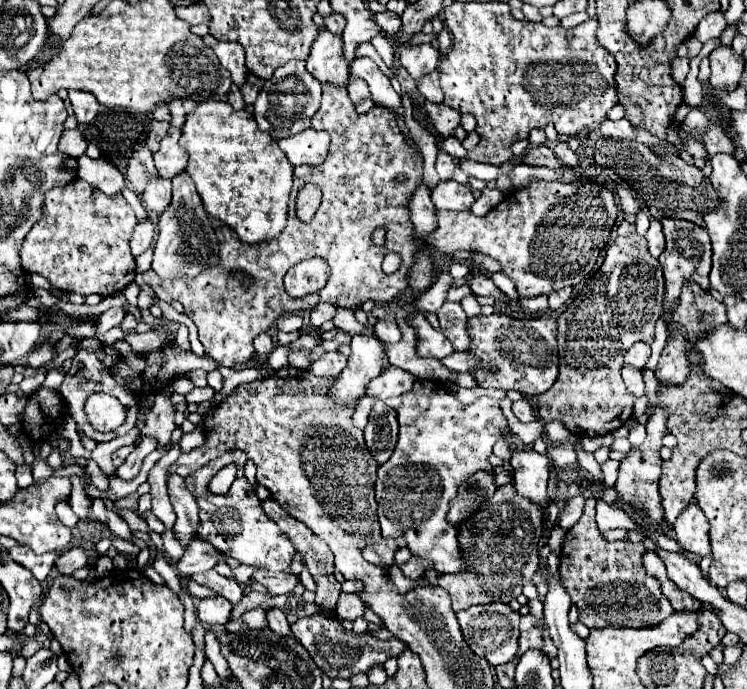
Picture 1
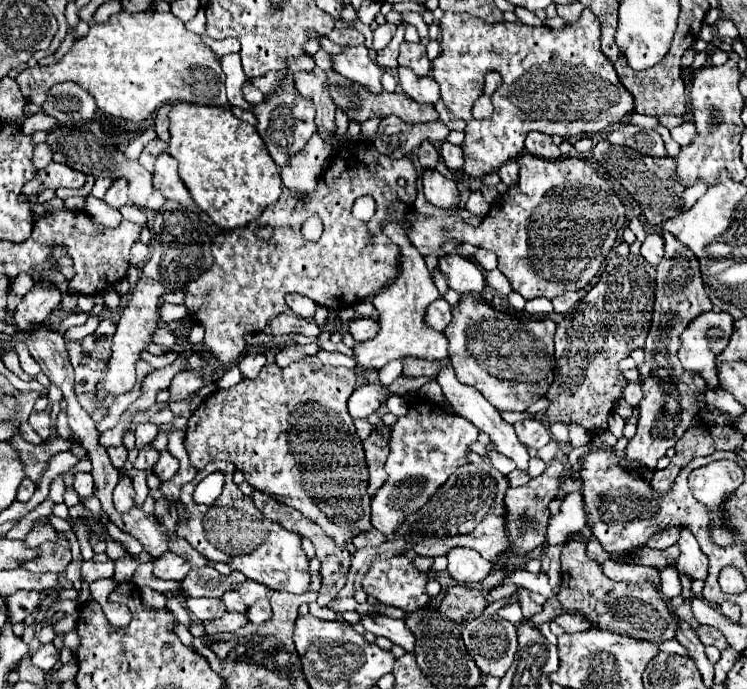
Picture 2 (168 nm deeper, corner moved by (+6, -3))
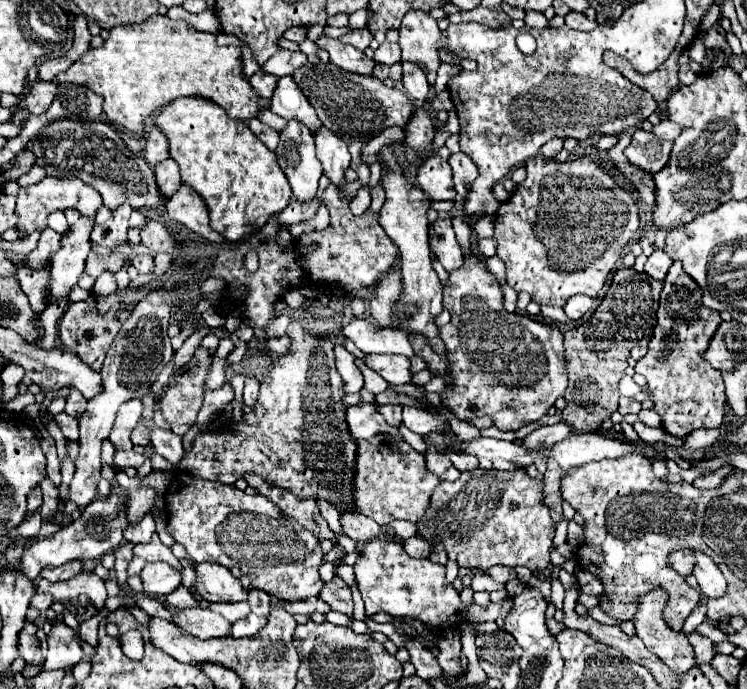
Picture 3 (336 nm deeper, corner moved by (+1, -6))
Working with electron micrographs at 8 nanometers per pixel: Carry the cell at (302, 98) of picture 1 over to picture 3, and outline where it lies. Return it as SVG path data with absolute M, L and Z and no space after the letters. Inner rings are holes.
M288 120L288 126L280 132L276 156L282 172L292 186L294 198L300 202L312 200L318 190L322 164L316 158L310 128L300 120Z

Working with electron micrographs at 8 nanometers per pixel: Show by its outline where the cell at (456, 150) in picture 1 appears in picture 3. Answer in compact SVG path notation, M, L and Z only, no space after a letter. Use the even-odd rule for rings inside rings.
M464 152L452 154L448 158L448 164L450 164L452 174L454 174L454 190L460 196L466 196L470 192L470 188L472 188L472 182L478 178L476 164Z

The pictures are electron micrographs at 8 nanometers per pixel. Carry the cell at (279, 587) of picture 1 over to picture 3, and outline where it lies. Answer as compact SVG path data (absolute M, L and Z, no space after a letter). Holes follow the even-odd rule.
M212 562L196 564L196 592L204 600L212 602L242 602L248 598L248 590L240 584L238 578L230 574L226 566Z

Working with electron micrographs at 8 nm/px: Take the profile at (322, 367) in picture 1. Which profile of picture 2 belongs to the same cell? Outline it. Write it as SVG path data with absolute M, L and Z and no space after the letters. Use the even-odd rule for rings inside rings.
M319 351L319 353L317 353L317 357L319 357L321 361L325 361L327 365L333 365L333 367L339 367L339 365L343 365L343 367L351 367L351 369L355 369L355 361L353 361L351 357L347 357L347 355L343 355L343 353Z

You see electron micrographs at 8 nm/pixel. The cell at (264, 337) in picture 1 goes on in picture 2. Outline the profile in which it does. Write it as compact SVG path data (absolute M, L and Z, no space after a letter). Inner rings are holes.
M249 353L239 361L239 369L241 369L241 377L243 379L255 379L259 375L259 371L263 369L263 365L267 363L265 355L261 353Z

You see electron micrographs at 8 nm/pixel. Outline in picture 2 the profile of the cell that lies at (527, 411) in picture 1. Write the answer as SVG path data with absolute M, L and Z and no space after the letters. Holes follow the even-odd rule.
M527 419L527 421L517 421L515 425L515 433L519 437L519 441L523 441L523 445L527 449L541 449L543 445L547 445L551 441L551 433L549 429L537 421L537 419Z

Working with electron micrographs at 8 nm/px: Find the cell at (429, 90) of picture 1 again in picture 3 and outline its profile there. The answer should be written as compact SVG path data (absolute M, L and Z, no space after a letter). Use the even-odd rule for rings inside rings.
M402 62L402 70L404 70L404 76L402 76L402 84L406 88L406 94L416 100L418 104L426 102L428 98L428 92L430 92L430 84L422 72L422 68L418 68L416 64L412 62Z

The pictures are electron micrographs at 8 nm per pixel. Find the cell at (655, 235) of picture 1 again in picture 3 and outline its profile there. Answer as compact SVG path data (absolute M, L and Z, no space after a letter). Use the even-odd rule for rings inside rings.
M656 248L648 256L646 266L644 266L644 272L648 272L648 276L652 276L656 280L664 280L664 276L666 276L666 272L668 272L670 266L672 266L672 258L666 252L662 252L660 248Z

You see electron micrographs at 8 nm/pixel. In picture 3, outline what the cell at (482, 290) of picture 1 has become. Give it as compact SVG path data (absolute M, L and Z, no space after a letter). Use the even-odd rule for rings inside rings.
M436 220L430 226L430 236L432 236L432 240L430 240L432 250L436 252L436 256L442 262L442 266L448 272L454 272L454 270L462 268L464 256L460 252L458 242L456 242L456 236L454 236L454 230L452 230L452 222L450 220Z

